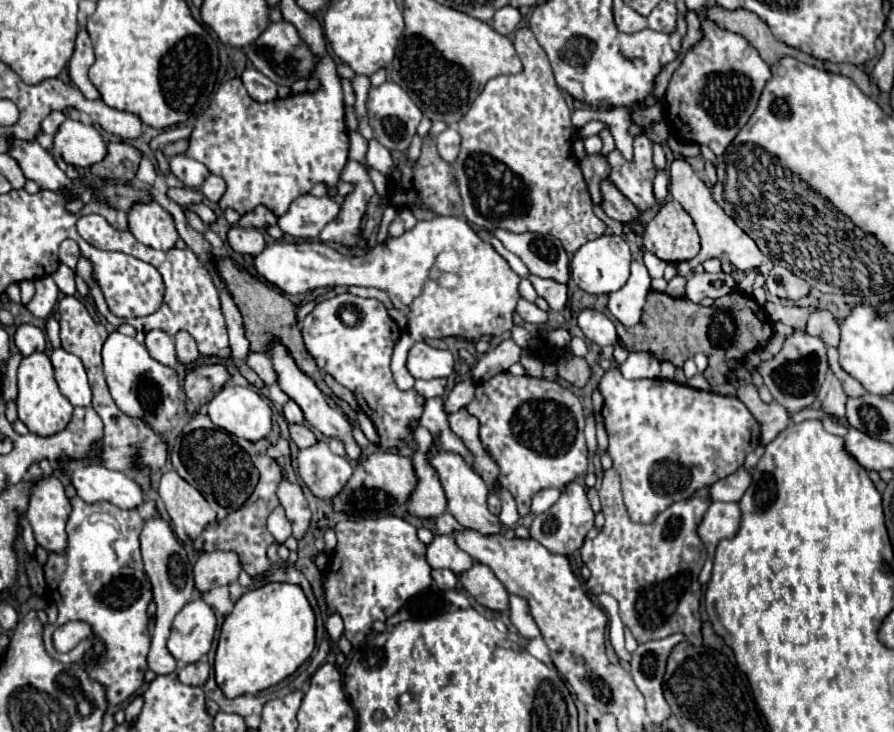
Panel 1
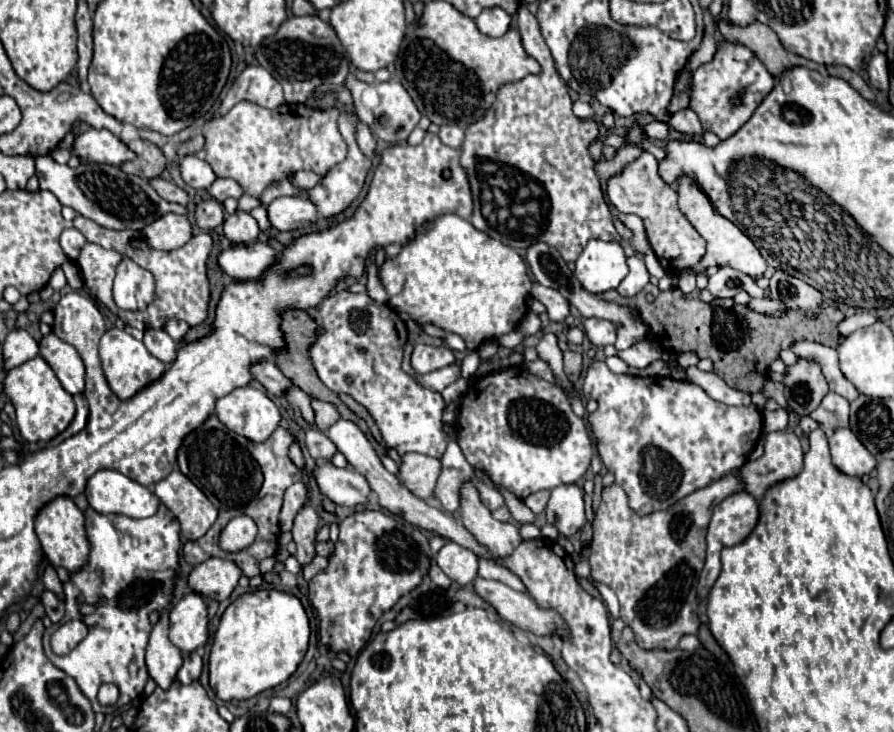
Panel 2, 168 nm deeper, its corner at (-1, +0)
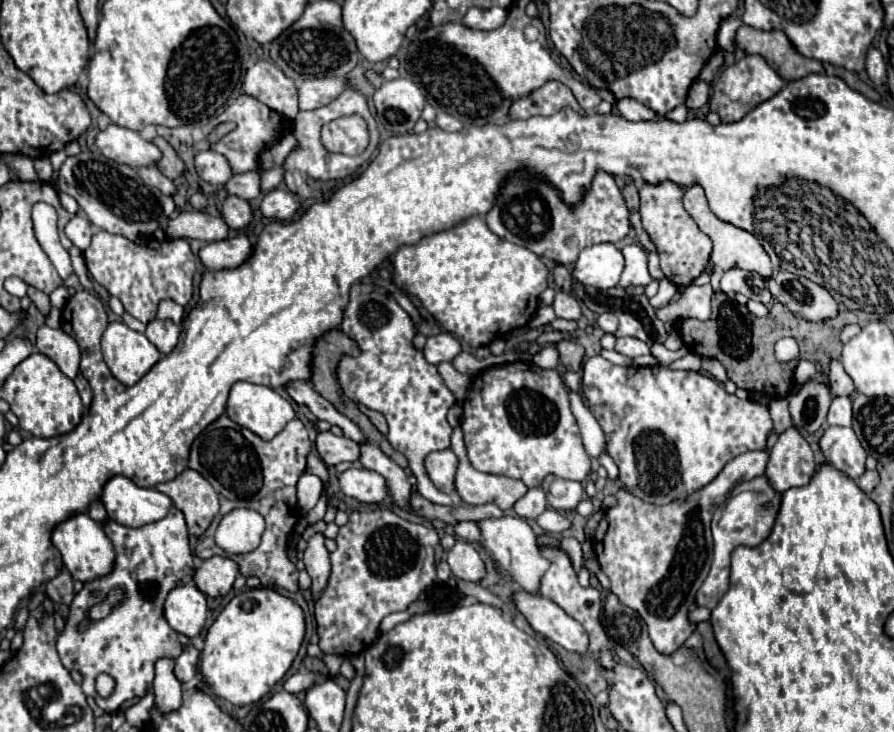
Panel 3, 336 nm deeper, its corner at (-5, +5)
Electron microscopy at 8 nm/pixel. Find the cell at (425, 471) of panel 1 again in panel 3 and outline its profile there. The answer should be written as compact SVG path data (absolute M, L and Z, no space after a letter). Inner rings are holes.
M456 427L452 433L450 449L460 459L458 471L456 471L456 491L464 503L470 503L470 505L494 503L504 511L504 509L510 509L522 495L526 495L528 487L522 481L504 477L504 475L482 473L470 465L470 461L466 457L466 447L462 441L460 427Z

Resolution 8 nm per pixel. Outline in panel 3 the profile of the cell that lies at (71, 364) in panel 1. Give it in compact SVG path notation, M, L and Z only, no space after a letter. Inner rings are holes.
M42 325L38 329L36 347L42 355L50 357L64 375L76 379L80 369L80 351L78 343L70 335L66 335L62 329L52 329L48 325Z

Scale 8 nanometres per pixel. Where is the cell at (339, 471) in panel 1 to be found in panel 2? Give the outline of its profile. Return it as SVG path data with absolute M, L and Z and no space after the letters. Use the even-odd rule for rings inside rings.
M318 460L314 466L314 478L324 496L340 506L366 504L370 486L368 480L354 468L336 468L328 460Z

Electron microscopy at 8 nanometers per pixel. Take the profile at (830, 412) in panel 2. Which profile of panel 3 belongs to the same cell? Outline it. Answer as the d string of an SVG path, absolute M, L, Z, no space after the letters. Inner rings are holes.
M836 397L828 411L828 425L850 427L852 425L852 403L848 397Z

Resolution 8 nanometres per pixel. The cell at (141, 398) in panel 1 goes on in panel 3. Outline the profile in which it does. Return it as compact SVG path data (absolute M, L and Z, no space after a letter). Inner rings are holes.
M122 321L108 323L102 337L104 361L124 385L134 385L160 359L160 351L144 333L132 331Z

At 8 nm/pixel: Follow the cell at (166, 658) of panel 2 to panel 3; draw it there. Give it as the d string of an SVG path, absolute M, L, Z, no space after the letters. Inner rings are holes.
M160 659L156 663L152 691L156 709L160 713L172 713L182 705L182 685L178 679L174 679L174 659Z

